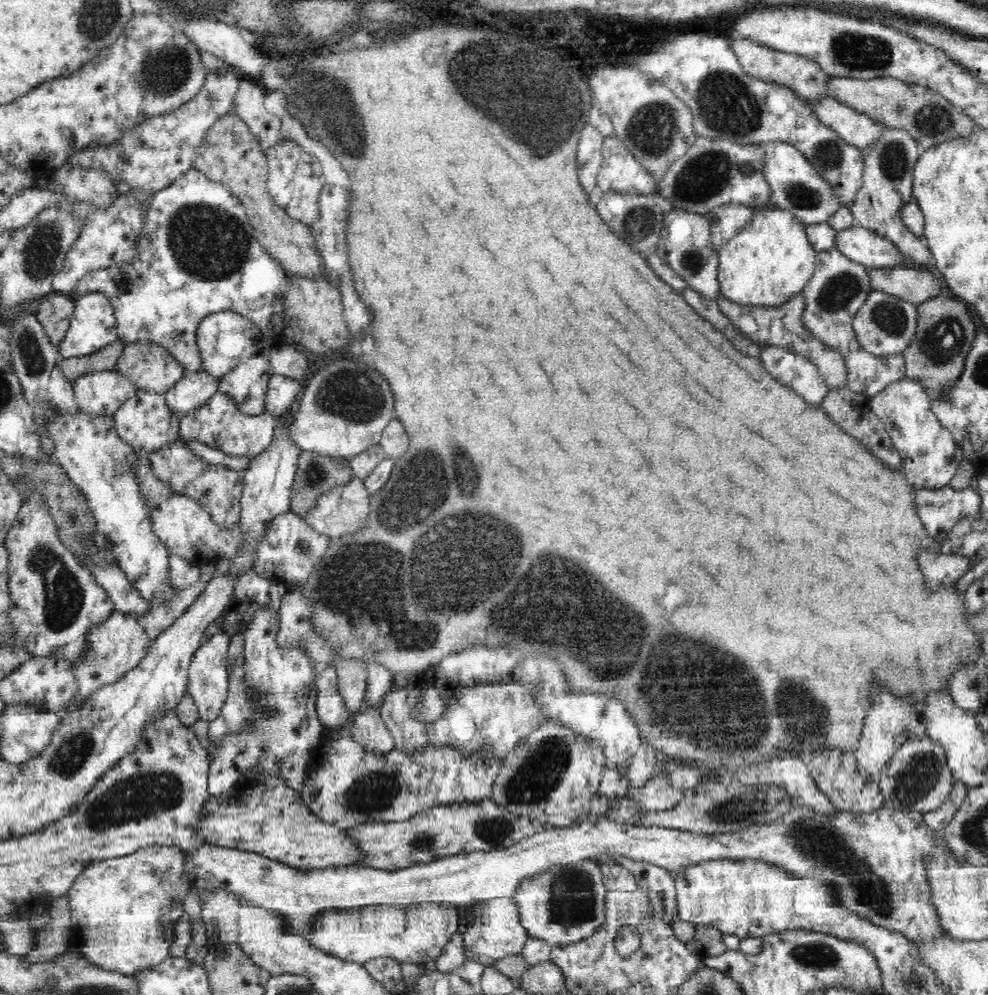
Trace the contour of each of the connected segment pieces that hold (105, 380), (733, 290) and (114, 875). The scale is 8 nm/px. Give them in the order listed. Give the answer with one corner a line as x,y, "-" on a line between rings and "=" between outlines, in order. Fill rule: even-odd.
116,370
90,372
73,383
78,410
88,414
113,417
126,400
137,392
134,384
=
770,206
755,210
746,226
718,253
722,296
742,305
781,305
798,291
804,291
817,265
817,252
808,239
806,224
792,211
=
152,845
86,868
67,895
74,923
73,934
79,942
78,952
84,953
86,958
106,970
126,974
150,970
170,958
170,946
176,940
175,927
186,912
184,898
191,888
184,871
184,855
185,852
178,846

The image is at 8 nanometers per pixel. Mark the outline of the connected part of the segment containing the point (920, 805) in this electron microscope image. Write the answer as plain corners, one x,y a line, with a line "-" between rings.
926,733
903,742
877,778
884,800
892,803
896,810
910,809
922,813
942,806
956,780
947,763
946,749

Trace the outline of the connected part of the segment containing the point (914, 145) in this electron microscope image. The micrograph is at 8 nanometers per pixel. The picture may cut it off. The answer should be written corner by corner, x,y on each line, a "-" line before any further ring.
884,127
879,137
870,146
861,148
863,158
863,185
856,194
851,206
854,225
873,230
894,241
900,251
916,264
916,267
928,269
931,250
922,246
922,242
903,225
899,208
913,194
915,166
922,151
918,140
904,129

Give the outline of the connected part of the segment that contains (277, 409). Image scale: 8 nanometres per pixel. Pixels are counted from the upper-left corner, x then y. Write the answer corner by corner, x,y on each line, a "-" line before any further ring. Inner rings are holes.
275,374
270,378
270,385
267,394
266,412
280,419
290,413
292,406
300,396
303,380
287,378

